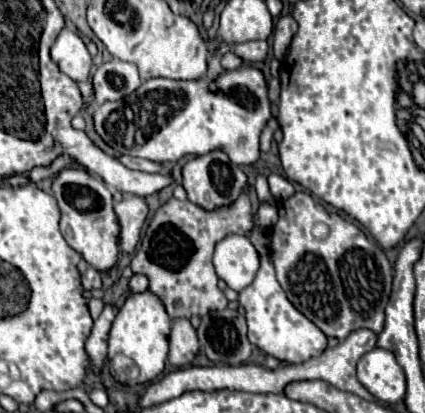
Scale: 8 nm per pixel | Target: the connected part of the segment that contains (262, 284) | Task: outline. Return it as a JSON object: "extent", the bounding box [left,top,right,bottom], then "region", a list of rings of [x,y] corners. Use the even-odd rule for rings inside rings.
{"extent":[238,256,326,364],"region":[[[262,256],[260,270],[254,282],[240,292],[238,302],[246,310],[248,340],[264,350],[268,356],[274,356],[286,364],[302,364],[314,356],[320,356],[326,350],[326,336],[290,304],[274,276],[274,266],[268,256]]]}

